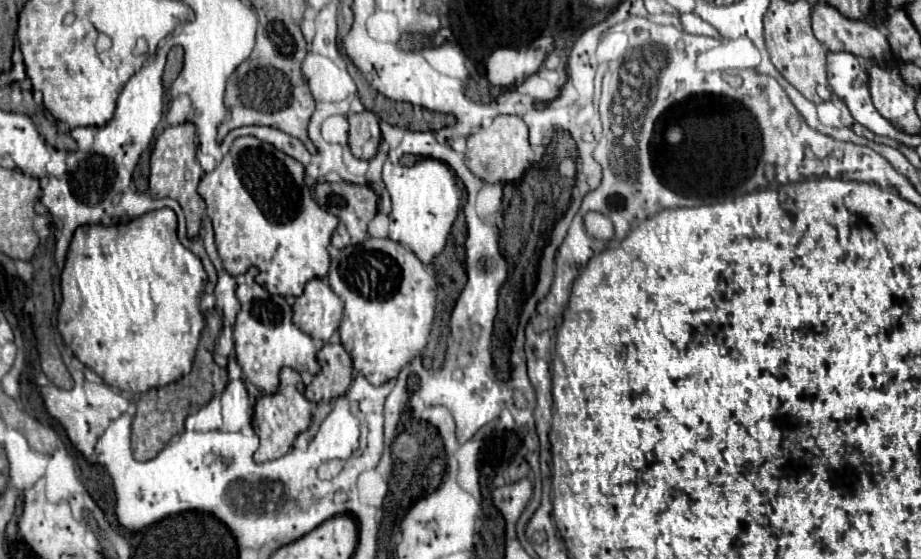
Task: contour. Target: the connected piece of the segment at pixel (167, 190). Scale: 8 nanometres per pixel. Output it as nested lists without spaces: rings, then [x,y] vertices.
[[[182,123],[174,127],[166,127],[154,143],[152,151],[152,163],[150,163],[150,191],[154,197],[162,193],[162,197],[172,197],[180,203],[180,207],[186,213],[188,223],[188,235],[196,237],[200,231],[200,219],[206,209],[202,197],[196,193],[198,181],[204,175],[198,159],[196,159],[196,127],[194,123]]]

